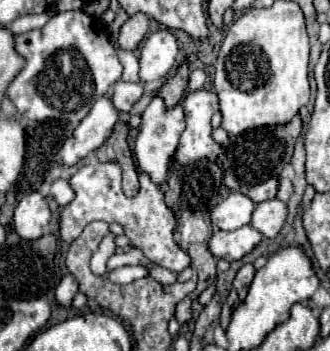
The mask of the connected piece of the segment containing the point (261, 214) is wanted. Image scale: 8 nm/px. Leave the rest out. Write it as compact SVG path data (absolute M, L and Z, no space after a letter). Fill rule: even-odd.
M273 198L255 206L251 226L255 226L255 230L259 230L265 238L275 238L281 226L285 224L285 218L287 218L287 204Z

